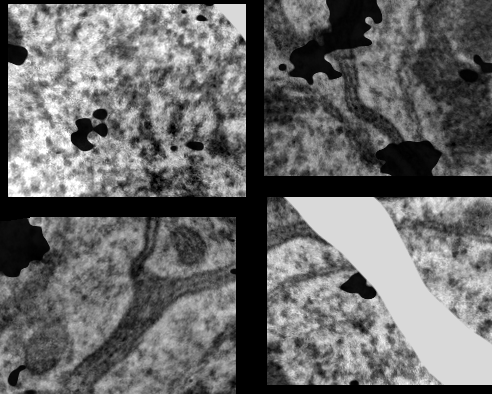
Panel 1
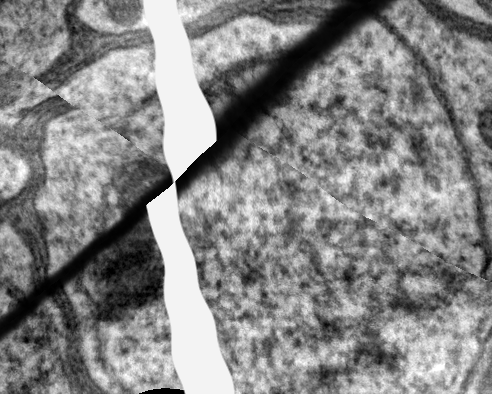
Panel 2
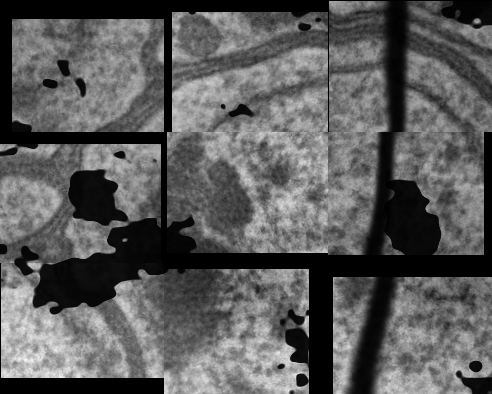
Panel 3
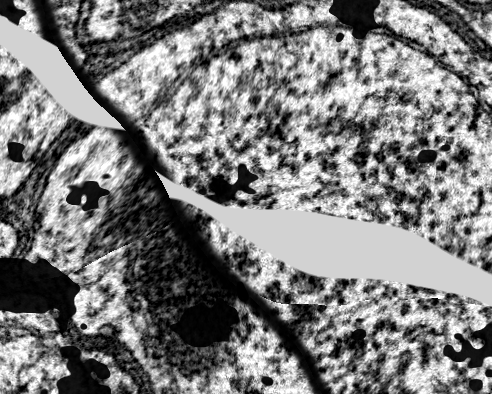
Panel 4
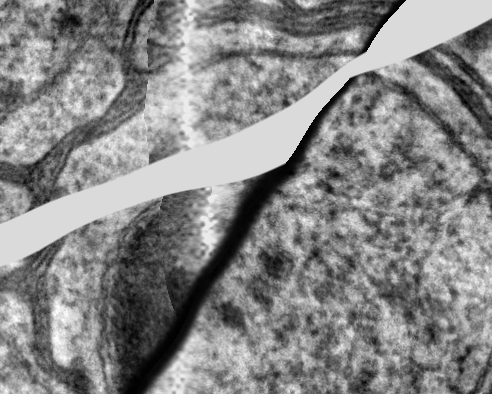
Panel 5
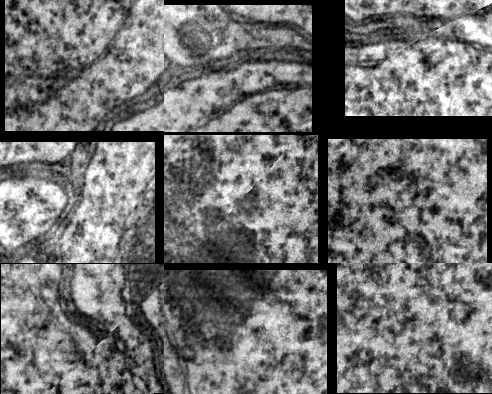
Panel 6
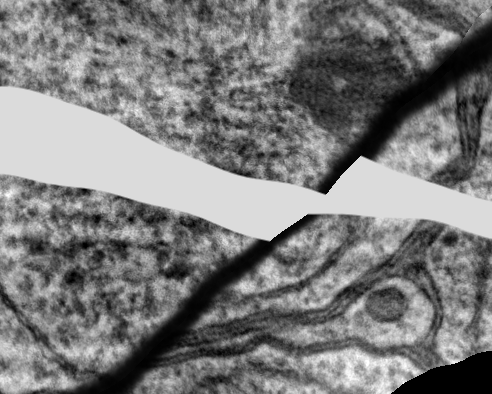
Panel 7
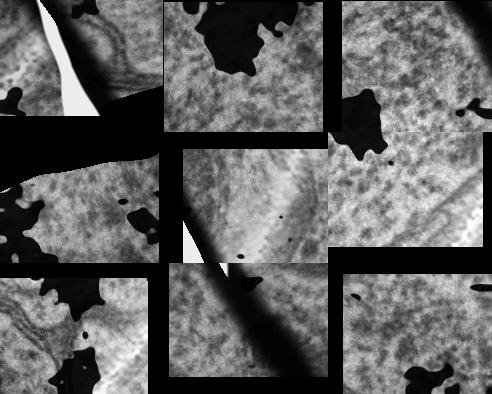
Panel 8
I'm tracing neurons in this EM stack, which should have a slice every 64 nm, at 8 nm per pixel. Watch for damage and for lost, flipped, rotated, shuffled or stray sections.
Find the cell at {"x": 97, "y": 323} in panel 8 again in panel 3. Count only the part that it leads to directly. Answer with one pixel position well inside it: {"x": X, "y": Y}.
{"x": 20, "y": 205}

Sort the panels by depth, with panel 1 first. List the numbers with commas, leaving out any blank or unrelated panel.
1, 2, 3, 4, 5, 6, 7, 8

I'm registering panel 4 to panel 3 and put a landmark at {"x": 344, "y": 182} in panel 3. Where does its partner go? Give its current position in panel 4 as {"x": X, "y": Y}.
{"x": 302, "y": 174}

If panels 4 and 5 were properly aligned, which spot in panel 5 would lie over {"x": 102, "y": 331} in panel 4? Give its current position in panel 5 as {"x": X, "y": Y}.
{"x": 75, "y": 363}

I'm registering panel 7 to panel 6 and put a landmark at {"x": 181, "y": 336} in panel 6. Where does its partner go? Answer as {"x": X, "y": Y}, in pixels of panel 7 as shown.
{"x": 357, "y": 15}

